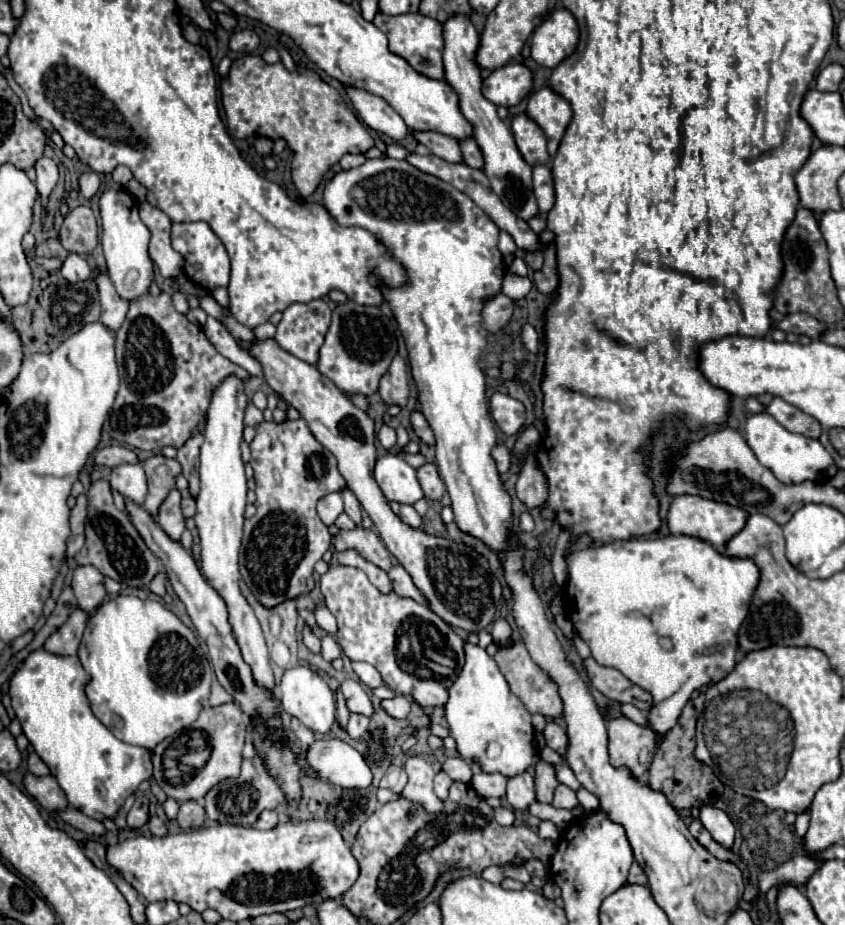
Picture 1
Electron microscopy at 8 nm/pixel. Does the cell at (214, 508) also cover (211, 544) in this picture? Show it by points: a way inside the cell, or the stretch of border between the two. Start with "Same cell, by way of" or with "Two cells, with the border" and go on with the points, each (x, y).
Same cell, by way of (215, 539)

